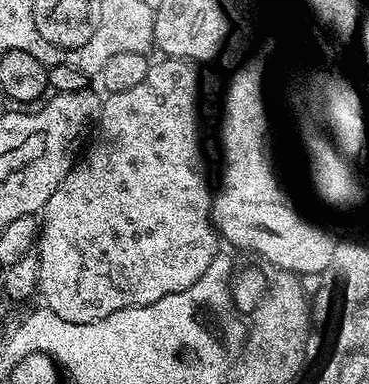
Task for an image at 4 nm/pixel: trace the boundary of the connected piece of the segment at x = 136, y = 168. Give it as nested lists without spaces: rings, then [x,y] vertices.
[[[159,59],[147,70],[145,79],[129,87],[129,91],[121,91],[117,95],[102,98],[94,122],[95,138],[87,149],[87,154],[74,162],[64,181],[49,196],[47,205],[41,210],[41,224],[37,234],[37,256],[39,260],[39,280],[37,293],[43,296],[42,304],[56,312],[61,319],[71,323],[91,323],[93,320],[104,319],[122,308],[137,308],[141,305],[155,303],[165,295],[185,291],[195,287],[205,269],[217,254],[215,241],[217,235],[213,230],[209,212],[211,209],[212,190],[209,181],[203,178],[203,161],[199,158],[199,145],[195,142],[195,100],[199,97],[199,73],[190,61]]]

